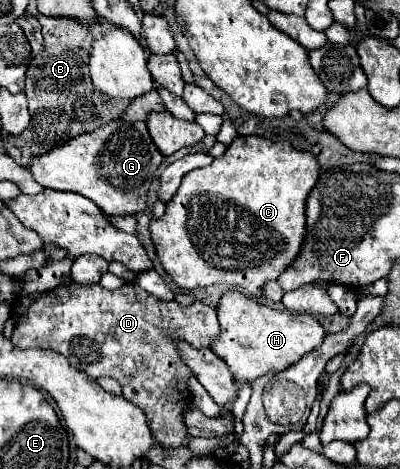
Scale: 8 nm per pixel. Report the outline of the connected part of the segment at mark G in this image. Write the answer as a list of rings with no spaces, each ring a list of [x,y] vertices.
[[[120,119],[120,121],[112,121],[112,123],[102,125],[102,127],[94,129],[92,133],[76,135],[74,139],[48,151],[46,155],[34,157],[32,163],[26,167],[30,169],[32,179],[46,189],[72,191],[72,193],[84,195],[90,201],[94,201],[108,215],[136,215],[136,213],[146,209],[146,189],[150,187],[152,175],[156,173],[162,159],[164,157],[160,155],[160,151],[156,149],[156,145],[150,139],[146,123],[142,123],[142,121],[128,123],[128,121]]]

